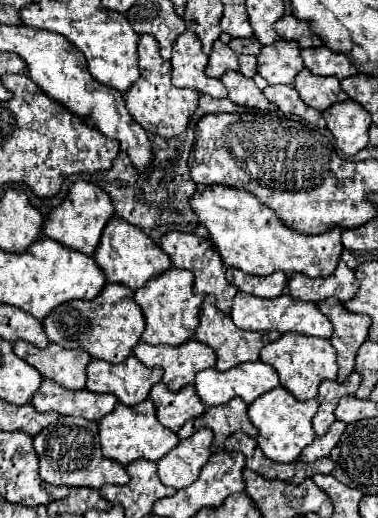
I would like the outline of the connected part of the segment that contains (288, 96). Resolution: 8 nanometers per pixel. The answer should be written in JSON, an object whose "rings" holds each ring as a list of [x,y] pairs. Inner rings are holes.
{"rings":[[[268,85],[268,87],[264,89],[264,95],[266,95],[272,103],[276,103],[278,109],[280,109],[282,113],[286,113],[286,115],[298,115],[298,117],[306,119],[308,123],[316,123],[316,121],[322,117],[322,113],[318,113],[318,111],[312,109],[312,107],[308,107],[308,105],[300,99],[300,95],[298,95],[298,91],[294,89],[294,85]]]}

